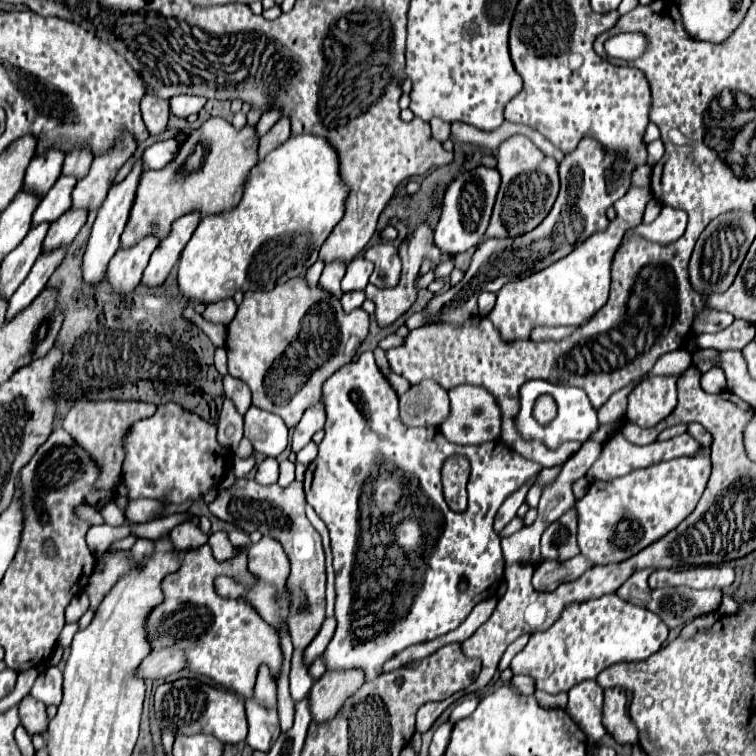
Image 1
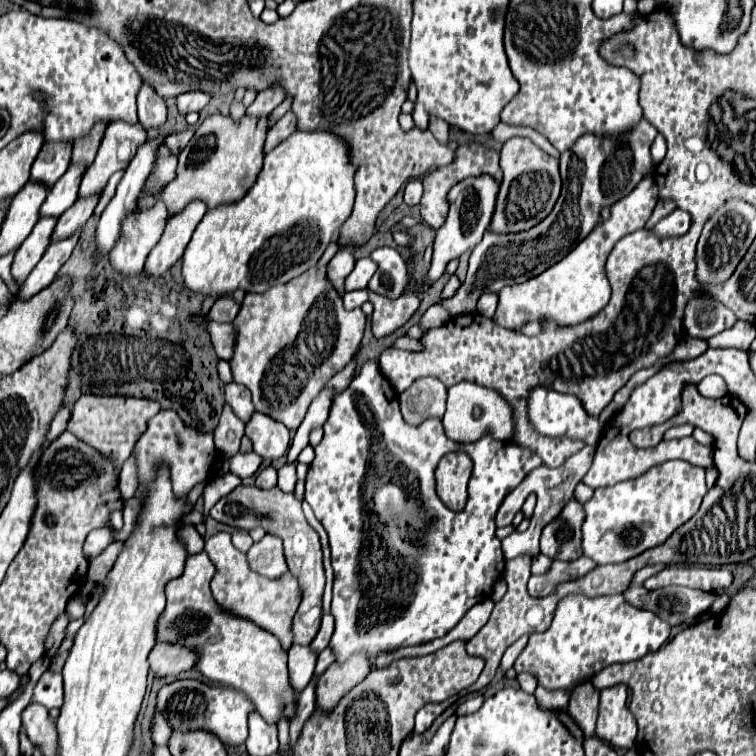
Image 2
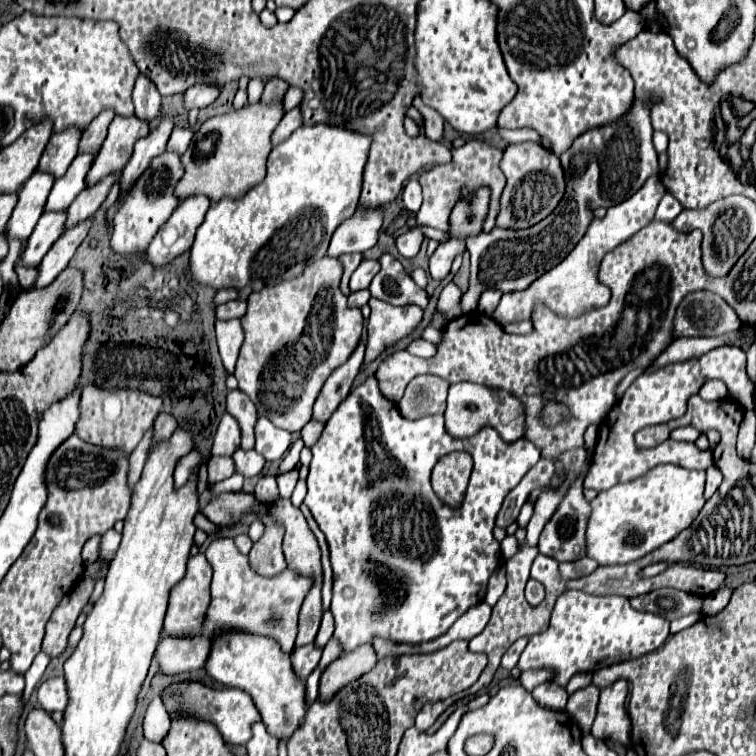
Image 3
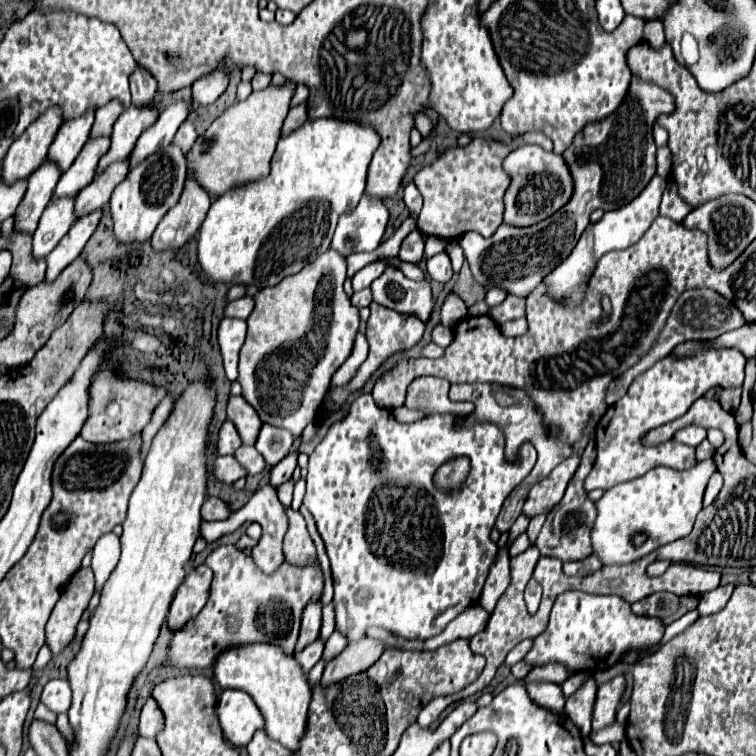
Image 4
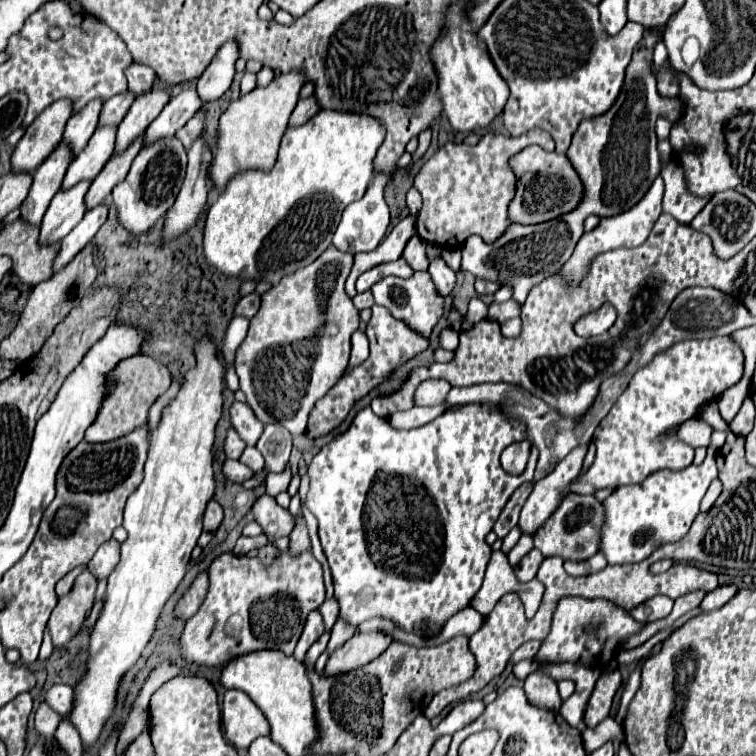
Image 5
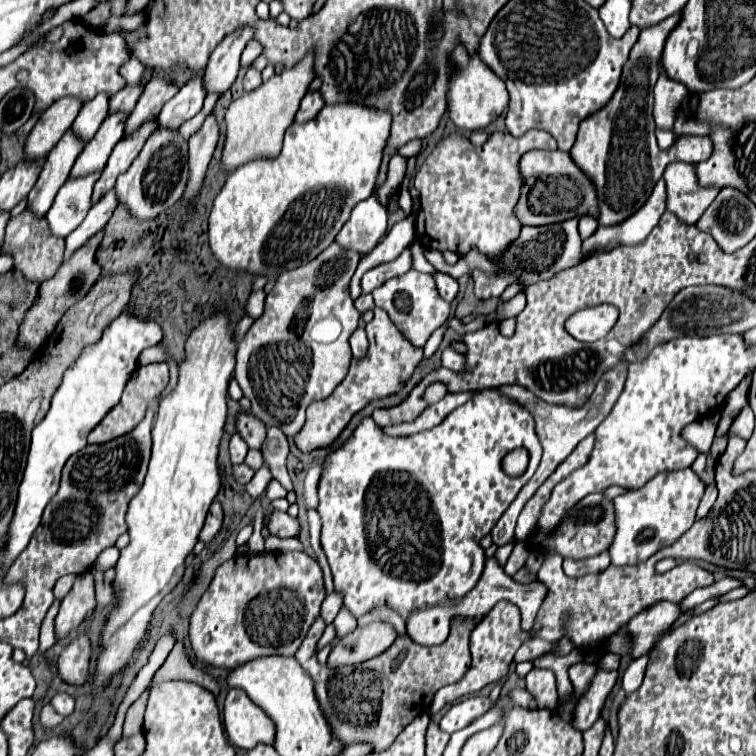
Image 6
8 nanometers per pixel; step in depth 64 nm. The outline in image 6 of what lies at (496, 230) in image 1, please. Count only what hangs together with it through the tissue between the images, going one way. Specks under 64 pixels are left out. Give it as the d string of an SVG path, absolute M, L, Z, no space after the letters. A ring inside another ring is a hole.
M532 150L522 156L520 170L524 178L524 188L520 202L516 206L516 214L520 216L520 222L524 222L526 226L546 226L582 216L592 216L592 218L600 216L596 188L592 180L574 164L568 152Z

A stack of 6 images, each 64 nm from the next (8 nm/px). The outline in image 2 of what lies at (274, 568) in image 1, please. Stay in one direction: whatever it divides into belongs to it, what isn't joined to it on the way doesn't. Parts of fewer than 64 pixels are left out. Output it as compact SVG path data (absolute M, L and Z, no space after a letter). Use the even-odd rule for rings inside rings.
M266 534L260 542L254 543L246 556L250 568L266 578L280 578L284 572L288 572L282 540L274 534Z

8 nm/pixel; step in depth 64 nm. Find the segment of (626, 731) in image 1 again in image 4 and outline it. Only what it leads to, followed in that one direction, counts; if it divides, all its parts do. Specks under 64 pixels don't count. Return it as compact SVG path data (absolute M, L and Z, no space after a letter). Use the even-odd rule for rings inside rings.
M616 676L598 686L598 694L592 710L592 730L608 726L612 724L612 720L616 720L616 708L620 704L624 688L626 688L624 676Z

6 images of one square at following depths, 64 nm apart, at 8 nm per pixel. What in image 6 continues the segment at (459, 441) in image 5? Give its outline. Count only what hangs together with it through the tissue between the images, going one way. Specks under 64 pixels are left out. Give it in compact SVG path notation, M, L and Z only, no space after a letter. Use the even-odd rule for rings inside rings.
M498 390L476 392L472 396L472 400L468 400L464 406L456 408L440 426L436 426L432 430L424 430L414 436L406 436L406 438L384 436L384 432L380 428L376 428L372 418L364 418L362 424L352 434L352 438L344 444L344 448L340 448L328 456L328 460L324 462L324 474L322 474L322 480L318 486L318 496L320 496L318 512L322 516L322 548L328 556L328 564L334 574L334 586L338 592L344 594L344 606L350 608L350 612L356 618L360 618L362 614L370 612L372 608L386 604L386 606L398 610L402 614L402 618L408 618L414 608L430 608L432 604L436 604L440 600L458 600L460 596L464 596L464 592L470 592L484 568L484 550L480 548L480 540L500 520L500 516L512 504L512 500L516 498L520 488L534 476L534 472L540 464L540 456L542 456L542 446L536 436L534 418L532 418L530 410L520 406L516 400L504 396ZM516 448L526 448L530 454L530 460L528 460L526 472L518 478L512 478L502 470L502 458Z

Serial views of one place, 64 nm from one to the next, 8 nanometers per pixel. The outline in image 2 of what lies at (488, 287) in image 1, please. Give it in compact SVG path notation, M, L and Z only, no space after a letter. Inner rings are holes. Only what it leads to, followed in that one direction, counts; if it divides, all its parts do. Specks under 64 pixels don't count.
M642 118L632 128L632 132L626 132L624 136L580 136L580 140L576 140L576 144L560 156L562 194L554 210L528 232L496 234L486 230L484 238L470 254L466 282L460 286L454 298L442 300L440 306L444 306L452 316L472 314L482 292L500 292L504 286L522 284L562 260L592 232L604 206L612 206L620 198L628 196L638 186L638 182L654 170L650 144L654 142L656 134L656 128L652 128L652 124Z

